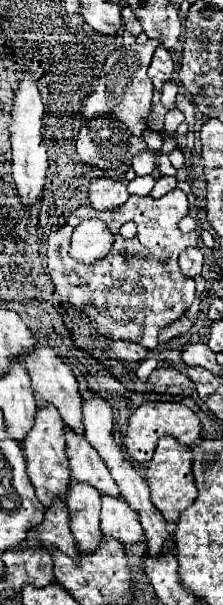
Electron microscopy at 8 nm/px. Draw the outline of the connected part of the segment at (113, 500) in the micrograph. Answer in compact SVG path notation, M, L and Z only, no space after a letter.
M102 494L102 532L122 544L144 542L144 530L138 522L138 512L122 498Z

